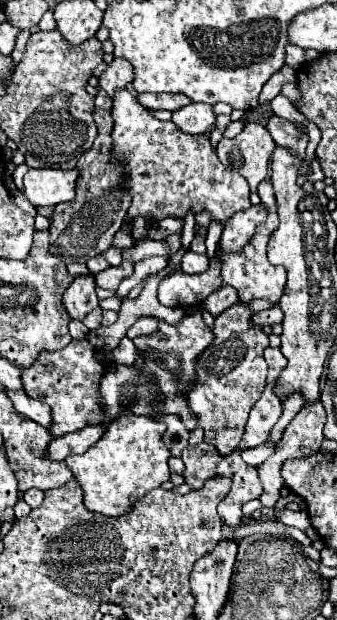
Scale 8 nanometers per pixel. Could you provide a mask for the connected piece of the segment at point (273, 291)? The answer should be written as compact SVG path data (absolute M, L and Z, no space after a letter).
M263 180L261 182L261 202L269 208L269 218L265 220L265 224L261 228L257 228L257 236L253 236L251 244L247 244L243 248L241 254L223 254L221 260L223 260L223 266L221 266L221 276L223 276L223 282L233 286L237 292L239 292L239 300L241 302L249 302L253 298L261 298L261 300L269 300L271 304L277 304L277 300L281 298L283 290L285 290L285 282L287 282L287 276L285 276L285 268L281 266L273 266L269 264L267 260L267 242L269 242L269 236L273 232L273 228L277 228L277 214L275 214L275 196L273 196L273 186L269 180Z

